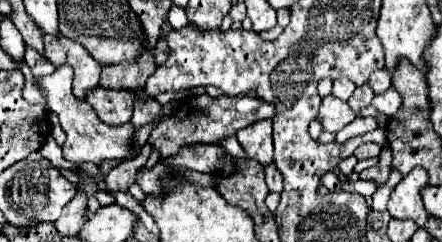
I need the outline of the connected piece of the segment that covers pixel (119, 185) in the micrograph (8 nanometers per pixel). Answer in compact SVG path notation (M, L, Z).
M143 145L141 153L135 157L135 159L129 159L129 161L123 161L121 165L113 167L109 171L109 175L105 177L105 183L107 183L107 193L115 193L115 191L127 191L131 183L135 183L135 175L137 175L137 169L141 169L149 155L151 155L151 147Z

